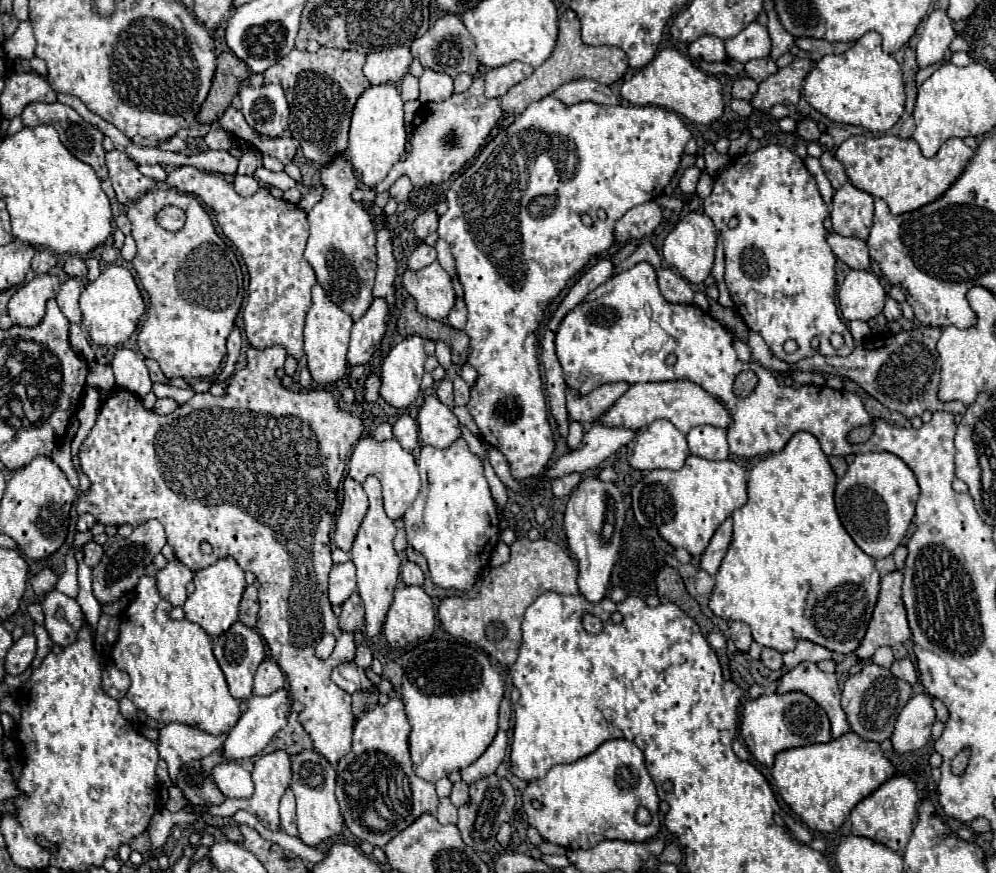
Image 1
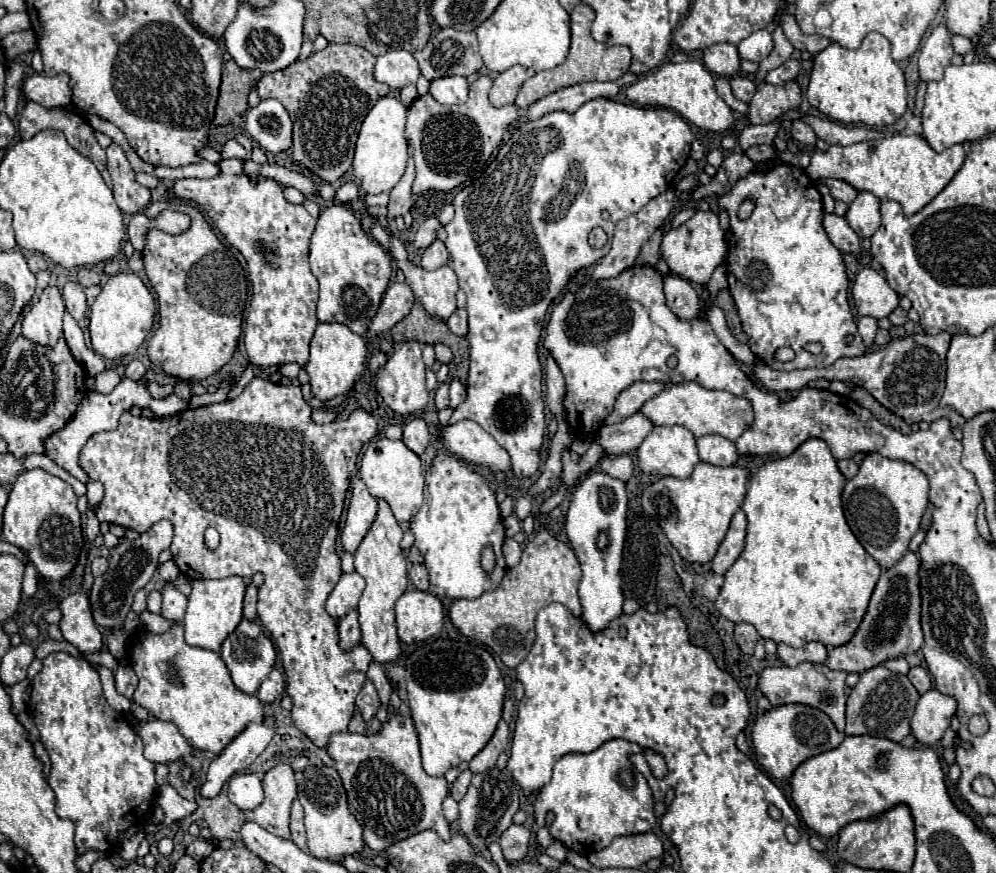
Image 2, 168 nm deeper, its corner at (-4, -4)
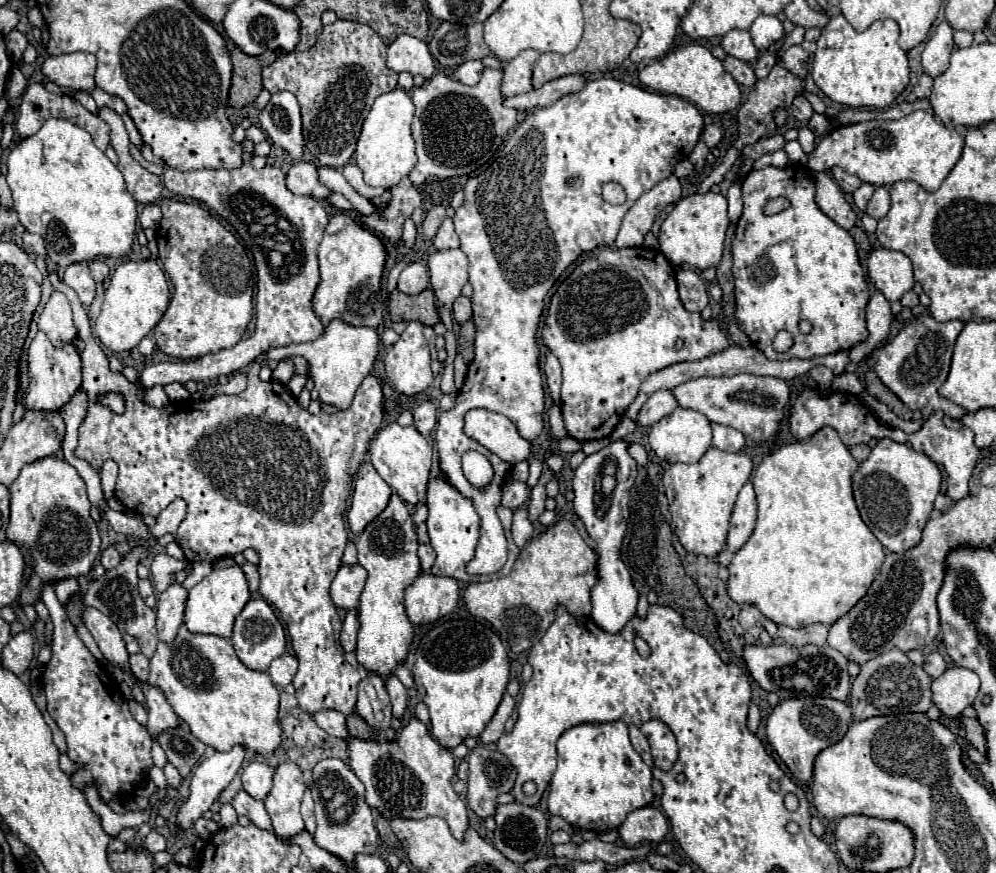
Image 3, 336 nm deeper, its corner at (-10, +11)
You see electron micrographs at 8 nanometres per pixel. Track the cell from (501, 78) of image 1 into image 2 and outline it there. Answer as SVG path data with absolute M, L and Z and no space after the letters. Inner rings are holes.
M513 66L505 72L501 72L495 82L493 82L493 88L489 92L489 100L493 106L501 108L501 106L507 106L507 104L513 104L515 98L517 98L517 92L519 88L523 86L523 82L527 78L531 78L535 72L531 68L525 68L525 66Z

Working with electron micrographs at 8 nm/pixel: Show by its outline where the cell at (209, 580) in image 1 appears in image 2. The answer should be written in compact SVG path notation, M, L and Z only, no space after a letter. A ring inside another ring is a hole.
M229 576L223 580L195 580L193 592L187 602L187 614L183 620L185 642L189 646L219 652L223 640L237 628L237 624L243 618L243 594L245 584L239 576Z

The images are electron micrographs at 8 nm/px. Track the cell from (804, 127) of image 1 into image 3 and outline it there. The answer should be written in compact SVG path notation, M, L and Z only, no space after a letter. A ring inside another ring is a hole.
M797 95L795 97L795 101L793 101L793 105L791 105L791 113L793 113L793 117L797 119L797 121L801 121L801 123L807 123L811 117L813 117L813 107L809 105L809 101L803 97L803 95Z

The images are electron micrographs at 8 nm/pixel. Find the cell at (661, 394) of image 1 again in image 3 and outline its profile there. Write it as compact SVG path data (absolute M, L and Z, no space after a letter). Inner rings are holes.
M733 375L733 377L697 377L677 385L673 395L679 407L703 413L711 423L721 423L741 431L743 435L761 441L775 435L779 421L785 417L789 403L789 387L783 379L757 377L757 375Z

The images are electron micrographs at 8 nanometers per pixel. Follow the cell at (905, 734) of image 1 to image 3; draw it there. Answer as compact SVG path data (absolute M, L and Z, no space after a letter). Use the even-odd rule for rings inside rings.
M951 667L931 683L933 703L945 719L955 719L973 703L979 691L979 677L963 667Z

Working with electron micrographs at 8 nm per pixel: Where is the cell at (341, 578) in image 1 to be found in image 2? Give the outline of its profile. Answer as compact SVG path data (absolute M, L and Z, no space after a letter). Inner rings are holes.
M357 572L343 574L325 602L327 614L335 620L341 620L345 614L355 610L363 588L365 588L365 580Z

